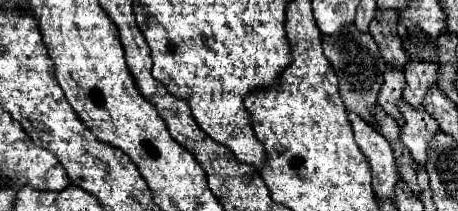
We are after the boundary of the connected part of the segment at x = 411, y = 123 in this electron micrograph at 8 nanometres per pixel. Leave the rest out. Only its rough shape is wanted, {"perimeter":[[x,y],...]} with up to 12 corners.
{"perimeter":[[400,101],[402,143],[426,165],[428,143],[440,131],[424,109]]}

